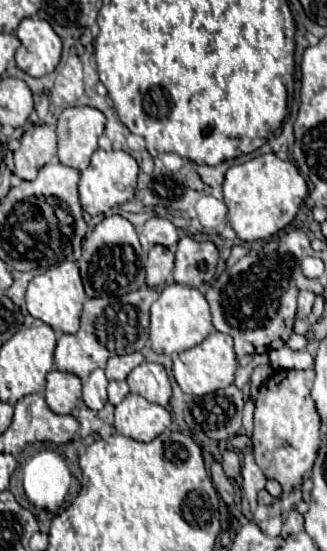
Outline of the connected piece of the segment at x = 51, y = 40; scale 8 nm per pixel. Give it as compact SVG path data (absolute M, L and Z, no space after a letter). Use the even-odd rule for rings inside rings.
M28 17L20 21L16 37L22 43L16 51L16 65L24 73L44 77L56 69L62 53L62 41L48 21Z

